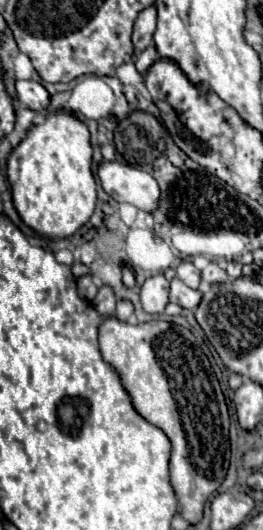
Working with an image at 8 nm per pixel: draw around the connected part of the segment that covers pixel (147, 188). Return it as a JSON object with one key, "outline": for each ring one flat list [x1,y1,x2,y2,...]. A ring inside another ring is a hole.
{"outline":[[102,160,98,164,98,178,104,192,108,192,116,202,128,202,146,212,152,212,158,204,160,188,144,170,122,162]]}

